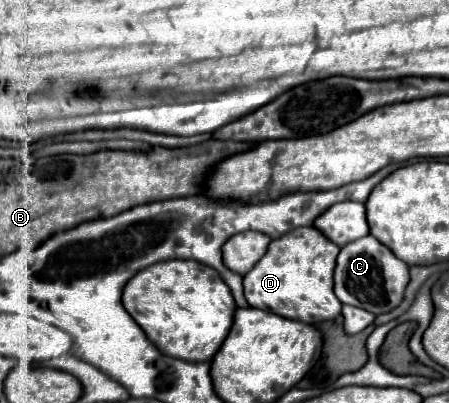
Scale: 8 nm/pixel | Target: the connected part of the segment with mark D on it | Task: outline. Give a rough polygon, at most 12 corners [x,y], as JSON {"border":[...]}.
{"border":[[317,228],[271,240],[245,300],[283,318],[335,320],[339,246]]}

